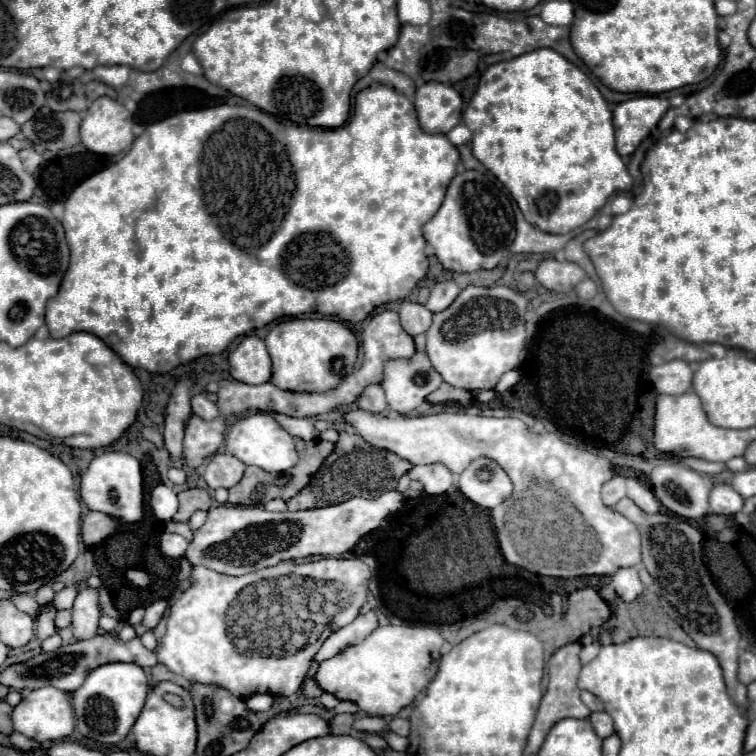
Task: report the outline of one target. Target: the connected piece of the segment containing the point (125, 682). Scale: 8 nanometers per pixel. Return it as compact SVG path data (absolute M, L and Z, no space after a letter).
M106 663L92 669L80 689L72 693L78 731L100 743L120 743L140 715L148 693L148 677L136 663Z

